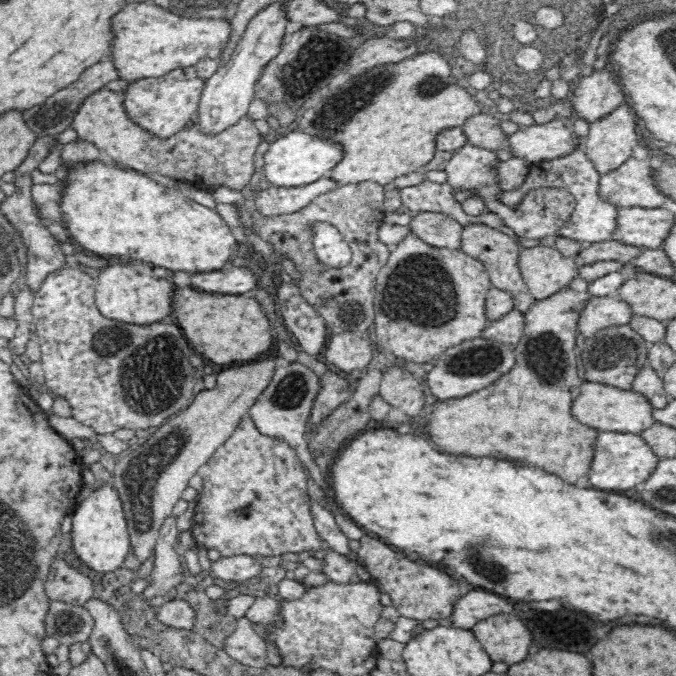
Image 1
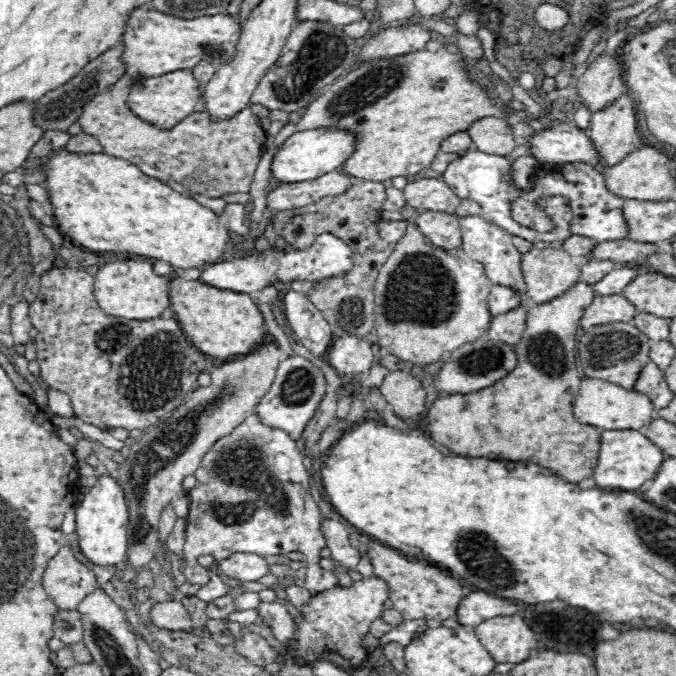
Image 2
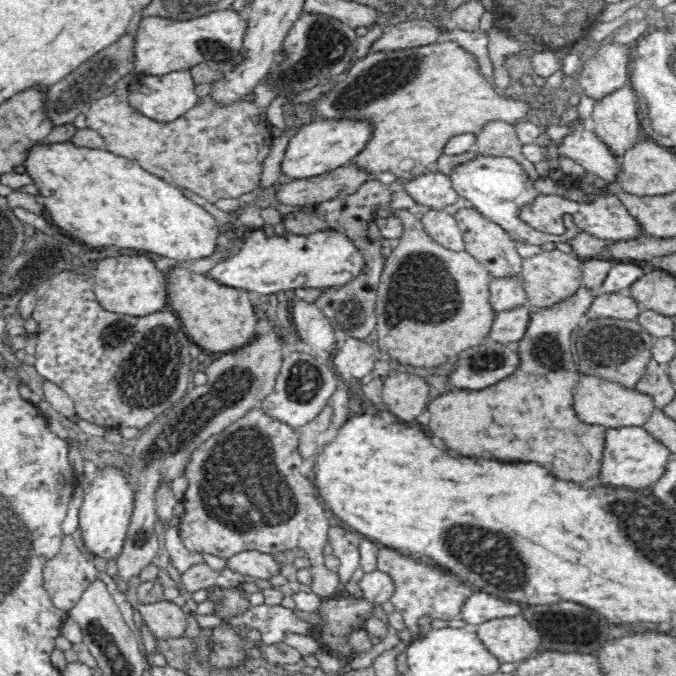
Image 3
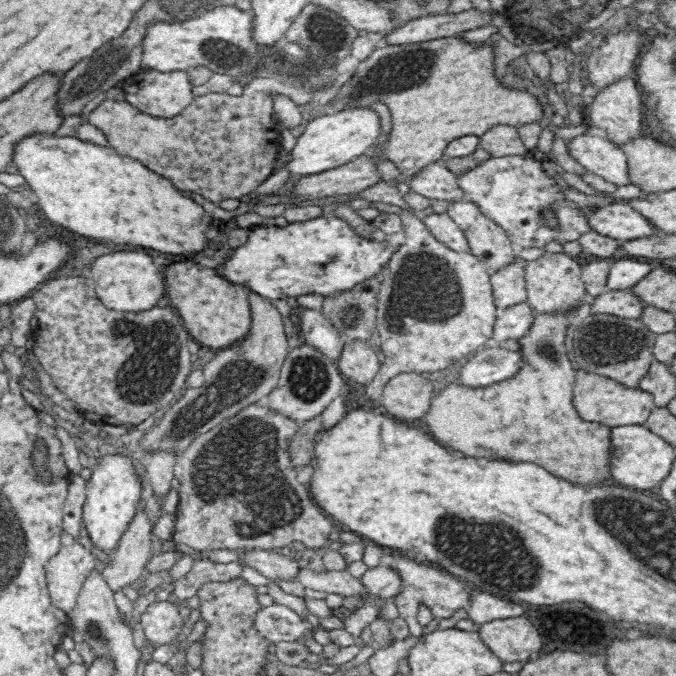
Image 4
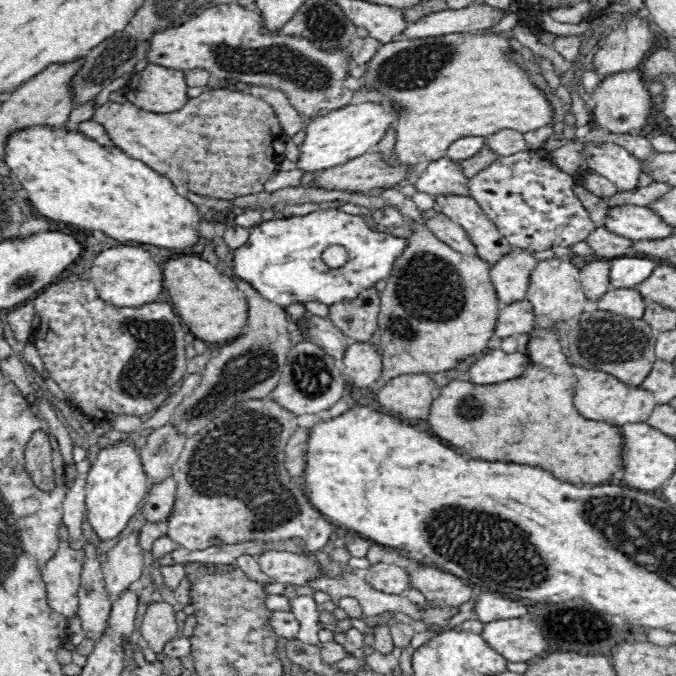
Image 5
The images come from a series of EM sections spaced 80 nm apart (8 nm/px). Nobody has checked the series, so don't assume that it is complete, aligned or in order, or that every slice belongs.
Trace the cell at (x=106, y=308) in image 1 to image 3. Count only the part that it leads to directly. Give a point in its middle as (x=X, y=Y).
(x=132, y=286)

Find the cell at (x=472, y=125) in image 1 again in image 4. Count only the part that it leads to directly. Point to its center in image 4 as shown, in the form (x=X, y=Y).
(x=500, y=141)

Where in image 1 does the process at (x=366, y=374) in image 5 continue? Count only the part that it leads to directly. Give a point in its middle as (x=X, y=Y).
(x=348, y=351)

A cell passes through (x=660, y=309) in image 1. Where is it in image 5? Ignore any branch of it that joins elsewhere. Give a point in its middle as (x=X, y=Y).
(x=671, y=286)

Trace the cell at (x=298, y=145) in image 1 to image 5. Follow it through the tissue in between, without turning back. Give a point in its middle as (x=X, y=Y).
(x=339, y=136)

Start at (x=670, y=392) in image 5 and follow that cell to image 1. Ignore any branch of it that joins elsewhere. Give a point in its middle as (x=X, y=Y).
(x=649, y=382)

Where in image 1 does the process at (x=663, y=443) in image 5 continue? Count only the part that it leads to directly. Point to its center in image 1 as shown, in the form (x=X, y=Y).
(x=623, y=461)

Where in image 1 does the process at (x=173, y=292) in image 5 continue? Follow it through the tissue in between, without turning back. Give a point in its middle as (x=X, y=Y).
(x=228, y=329)

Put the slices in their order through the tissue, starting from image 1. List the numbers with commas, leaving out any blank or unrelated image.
1, 2, 3, 4, 5

